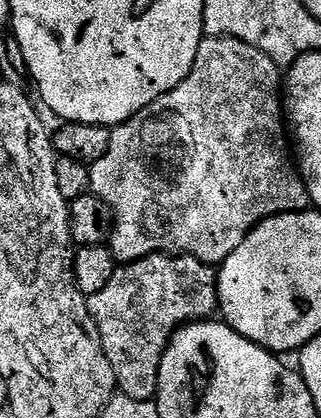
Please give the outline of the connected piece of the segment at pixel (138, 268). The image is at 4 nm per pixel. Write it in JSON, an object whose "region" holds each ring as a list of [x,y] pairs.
{"region":[[[166,251],[153,252],[150,256],[143,256],[140,260],[132,260],[116,267],[104,288],[90,297],[89,307],[99,327],[99,337],[115,371],[116,381],[122,387],[124,384],[127,387],[124,389],[127,390],[135,390],[131,388],[151,390],[159,380],[159,361],[155,357],[160,355],[164,347],[167,324],[174,325],[175,319],[179,319],[179,322],[191,322],[196,318],[207,318],[216,311],[217,272],[212,265],[204,264],[195,256],[168,254]]]}

